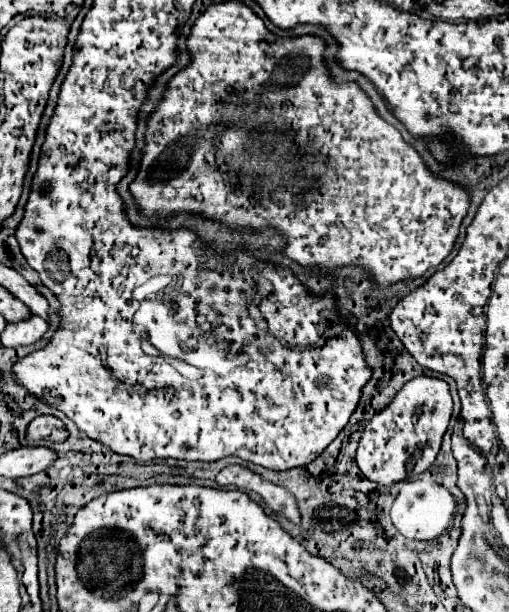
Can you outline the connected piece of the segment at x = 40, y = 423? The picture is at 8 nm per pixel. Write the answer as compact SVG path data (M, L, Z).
M37 416L27 426L27 440L63 442L67 436L69 436L69 432L57 416Z

